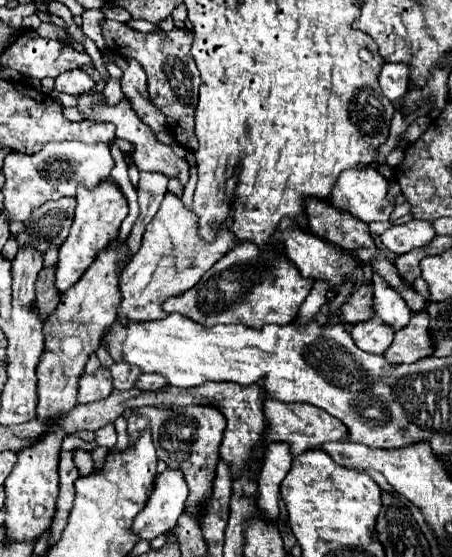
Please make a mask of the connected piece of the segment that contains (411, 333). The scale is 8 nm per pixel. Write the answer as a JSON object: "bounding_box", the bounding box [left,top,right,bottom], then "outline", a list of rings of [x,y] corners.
{"bounding_box":[383,310,433,364],"outline":[[[425,310],[411,314],[407,328],[395,332],[393,344],[383,354],[391,364],[411,364],[433,354],[433,340],[429,336],[429,314]]]}

